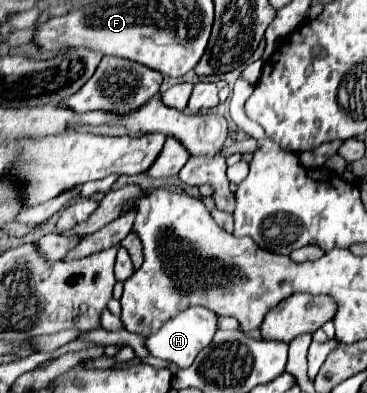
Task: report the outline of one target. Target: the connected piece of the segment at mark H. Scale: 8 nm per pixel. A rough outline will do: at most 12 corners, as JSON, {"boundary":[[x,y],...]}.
{"boundary":[[192,306],[146,346],[188,368],[218,332],[218,314]]}

